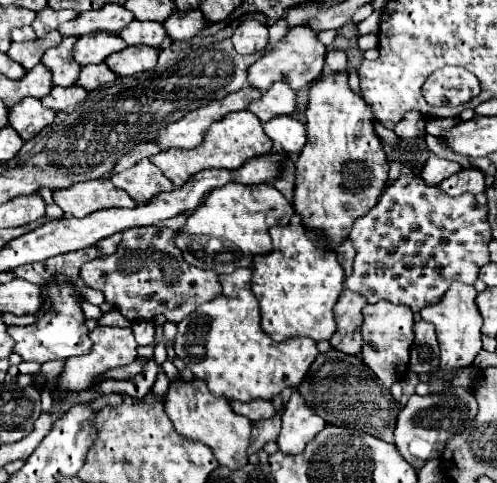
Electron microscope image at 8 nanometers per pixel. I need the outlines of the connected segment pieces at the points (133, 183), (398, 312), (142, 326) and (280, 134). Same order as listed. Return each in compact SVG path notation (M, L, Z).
M143 159L137 165L133 165L127 171L115 173L111 177L113 185L127 191L135 203L145 205L149 203L155 195L163 193L163 191L173 191L173 183L149 161Z
M379 301L375 305L367 305L363 309L363 351L361 359L363 363L377 375L377 379L389 389L395 381L403 379L407 373L409 363L409 347L413 343L413 311L403 305L393 305L389 301Z
M153 321L151 323L133 323L133 333L135 333L135 341L139 345L149 345L153 343L153 333L155 333L155 327L153 327Z
M283 115L283 119L271 119L271 123L265 123L263 127L267 137L281 145L285 153L295 155L305 147L305 127L293 117Z

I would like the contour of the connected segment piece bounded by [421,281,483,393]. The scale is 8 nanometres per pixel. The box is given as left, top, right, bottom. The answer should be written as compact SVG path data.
M451 281L451 287L445 291L445 295L439 299L439 303L425 305L421 309L421 317L429 323L435 325L437 341L441 347L441 359L439 359L439 369L429 375L429 385L431 393L441 393L445 389L445 381L441 379L443 373L457 373L461 367L467 367L473 363L475 355L481 351L481 315L475 305L477 291L473 285L461 283L461 281Z

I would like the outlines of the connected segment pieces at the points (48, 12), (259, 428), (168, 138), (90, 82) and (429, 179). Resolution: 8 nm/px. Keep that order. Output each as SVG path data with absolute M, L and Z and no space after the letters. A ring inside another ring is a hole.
M45 7L43 11L37 13L35 23L33 23L33 29L35 29L37 37L45 37L49 31L59 29L61 23L71 21L71 19L75 19L75 17L77 17L75 11L69 11L69 9L67 9L67 11L55 11L55 9L51 9L51 7Z
M277 411L275 417L271 417L271 419L263 419L263 421L253 423L253 437L251 437L249 453L259 451L267 441L275 441L277 435L279 435L279 427L281 427L279 411Z
M243 87L243 91L235 91L235 95L227 95L219 101L213 101L201 109L189 111L185 117L181 117L175 123L169 123L163 127L157 135L157 143L163 149L179 147L179 149L195 149L199 143L203 143L203 137L211 123L223 119L231 111L243 111L251 105L251 101L261 99L261 91L255 87Z
M99 63L99 65L85 65L81 69L81 75L79 75L79 81L77 85L85 87L87 91L93 91L105 83L111 83L115 81L117 75L105 65L105 63Z
M429 155L427 163L423 165L421 169L421 179L433 187L433 185L439 185L443 179L455 175L461 171L461 165L455 163L455 161L447 161L447 159L439 159L437 155Z

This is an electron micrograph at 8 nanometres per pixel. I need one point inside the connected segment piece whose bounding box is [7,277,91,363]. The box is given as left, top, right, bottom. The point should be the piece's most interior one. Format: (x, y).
(61, 333)

